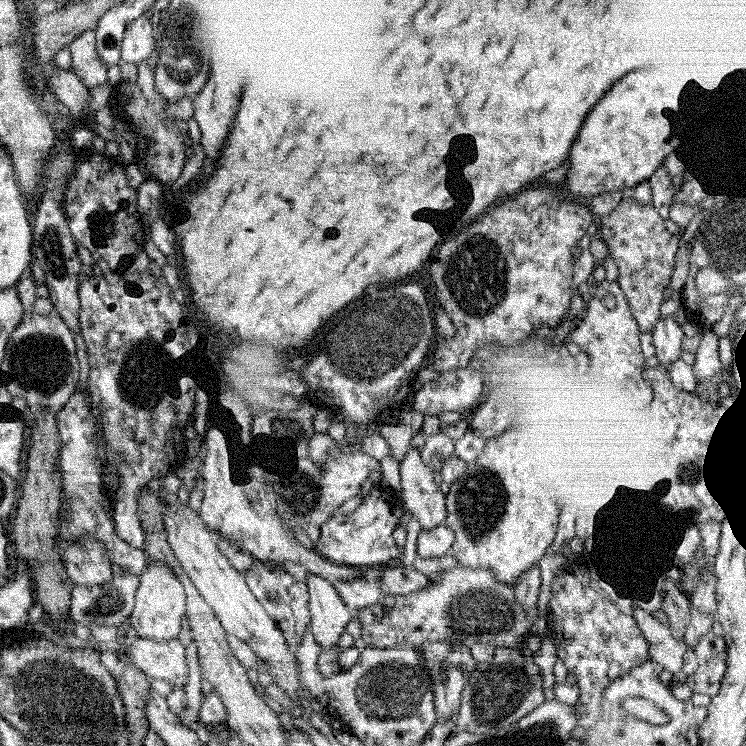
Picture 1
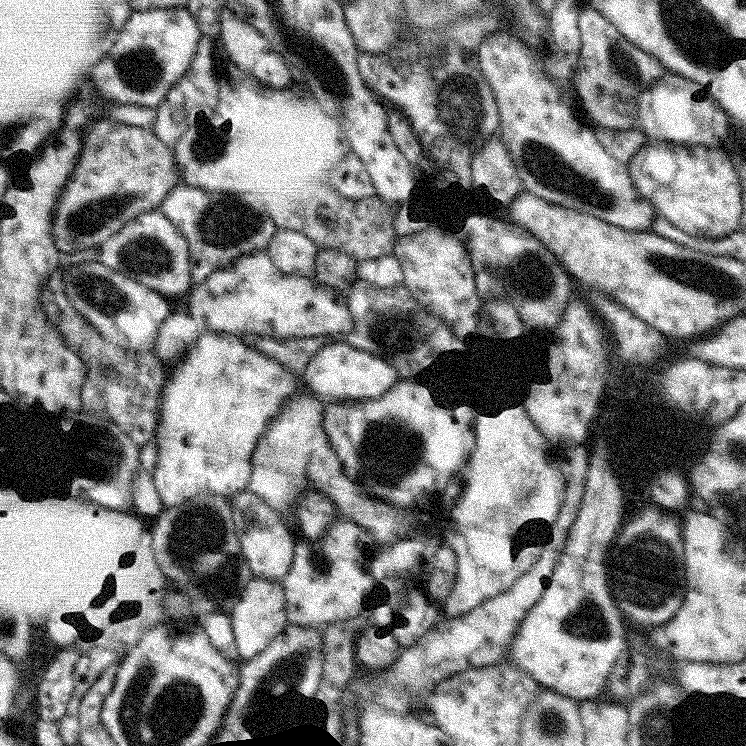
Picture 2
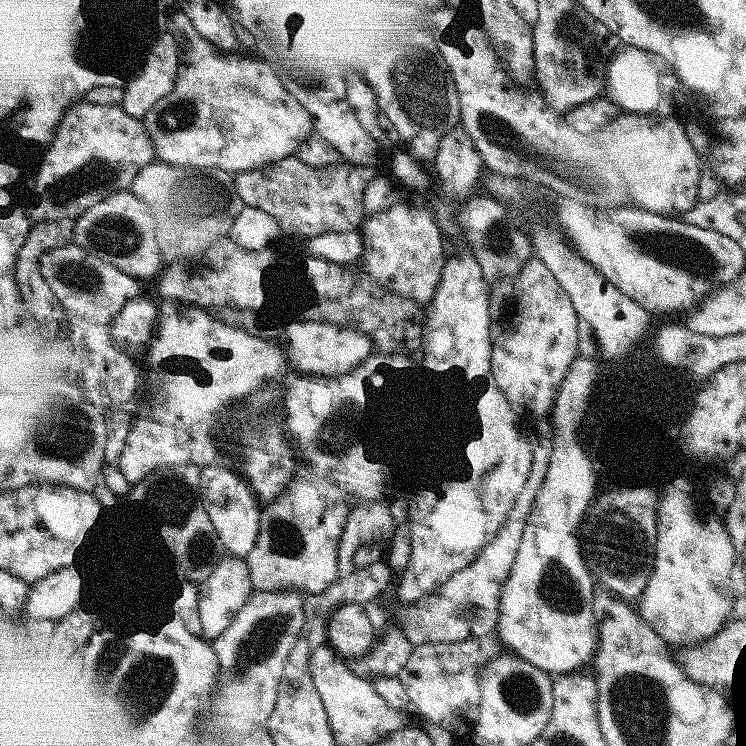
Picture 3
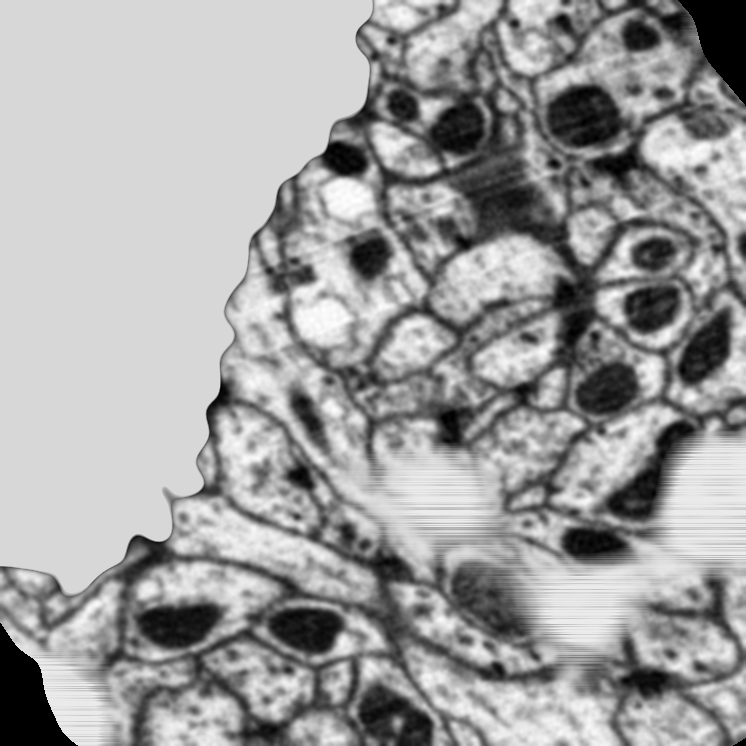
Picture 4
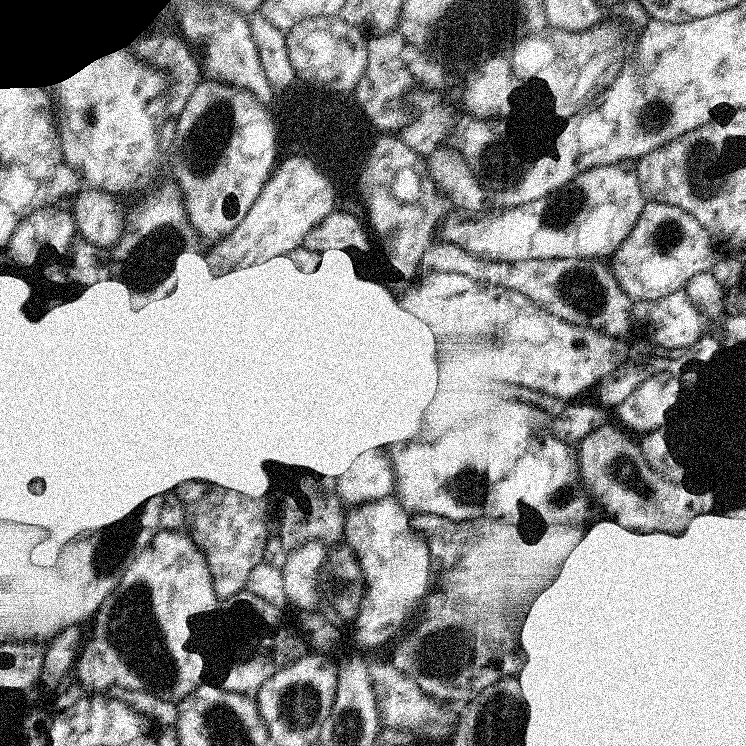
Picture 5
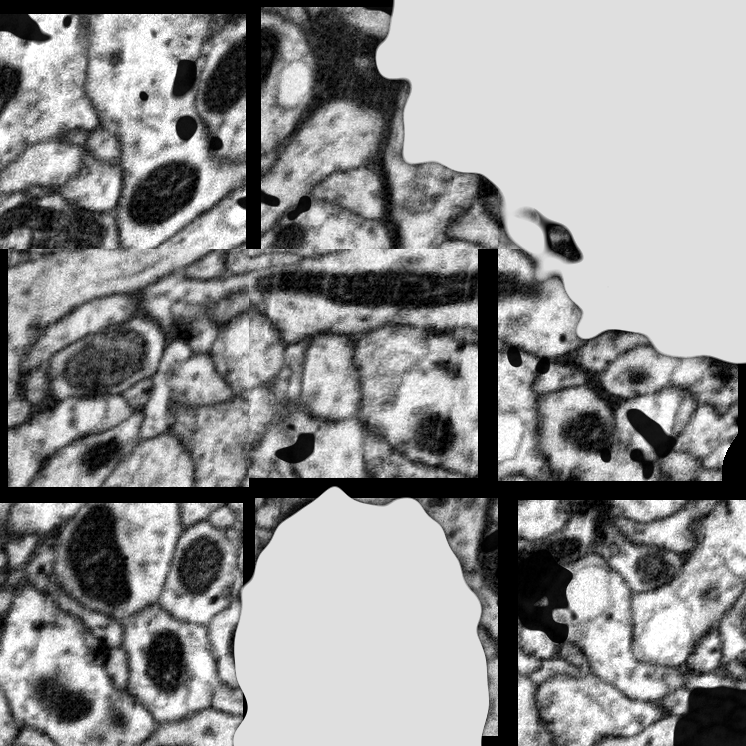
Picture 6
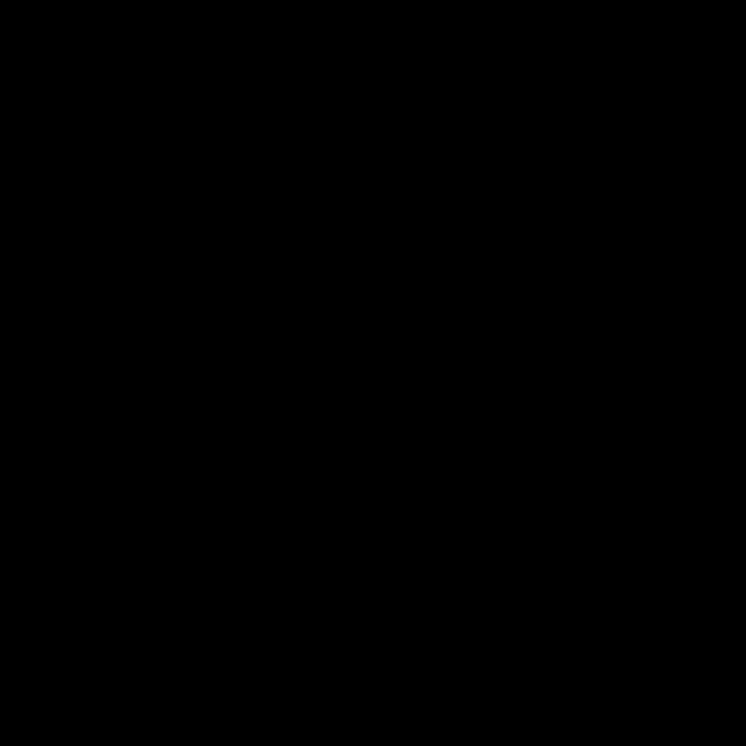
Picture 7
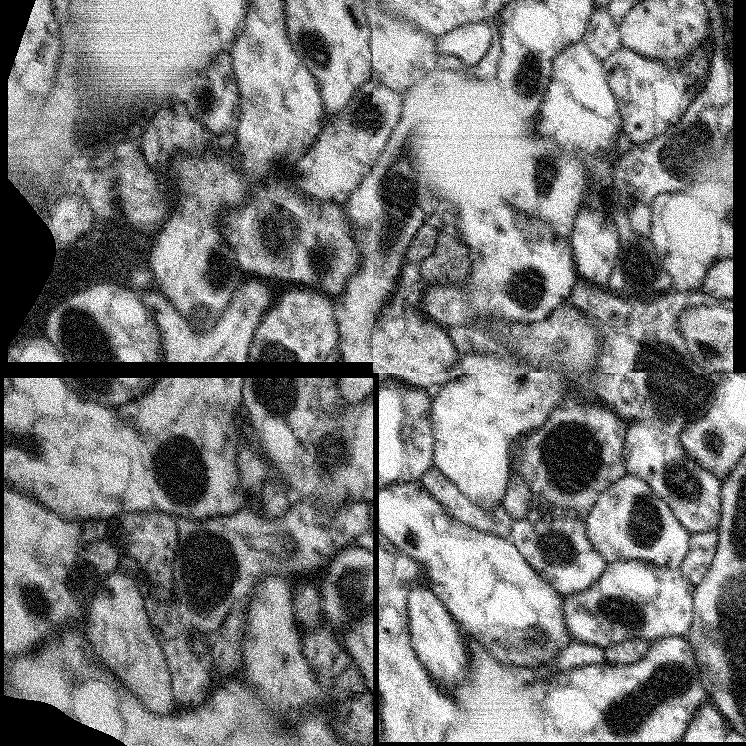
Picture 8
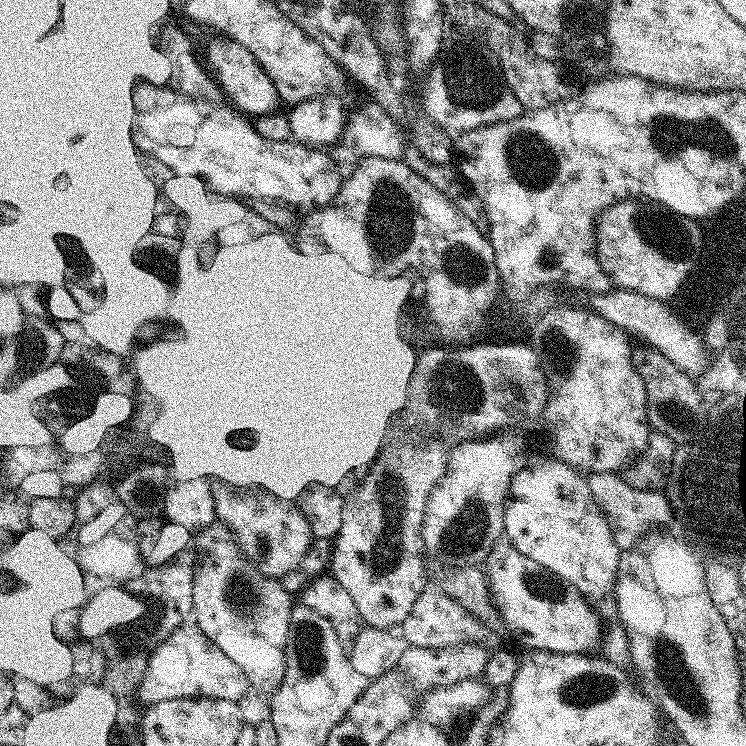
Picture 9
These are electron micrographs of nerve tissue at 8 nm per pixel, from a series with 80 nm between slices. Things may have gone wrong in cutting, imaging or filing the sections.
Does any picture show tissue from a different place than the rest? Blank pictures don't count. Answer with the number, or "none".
1

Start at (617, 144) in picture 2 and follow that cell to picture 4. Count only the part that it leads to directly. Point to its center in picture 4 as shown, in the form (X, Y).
(335, 681)

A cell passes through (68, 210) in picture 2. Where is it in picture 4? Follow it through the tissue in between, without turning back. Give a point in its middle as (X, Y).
(715, 366)

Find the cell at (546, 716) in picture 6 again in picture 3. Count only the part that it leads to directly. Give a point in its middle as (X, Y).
(19, 543)

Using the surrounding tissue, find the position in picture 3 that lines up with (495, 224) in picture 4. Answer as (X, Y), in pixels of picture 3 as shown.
(202, 396)

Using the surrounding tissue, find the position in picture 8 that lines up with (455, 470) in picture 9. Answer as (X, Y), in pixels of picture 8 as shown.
(355, 179)

